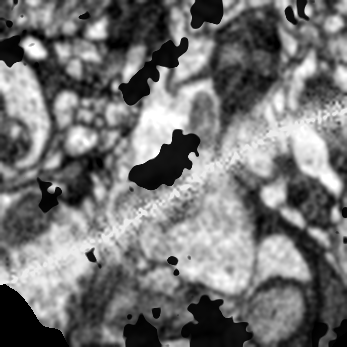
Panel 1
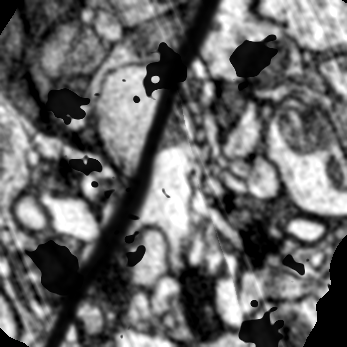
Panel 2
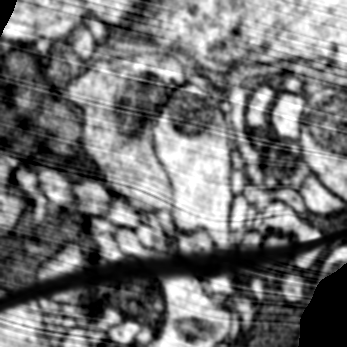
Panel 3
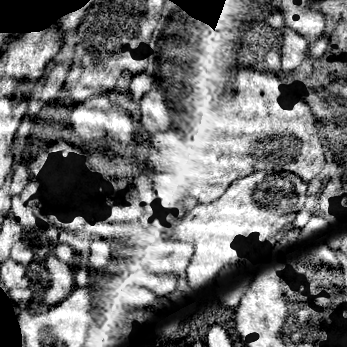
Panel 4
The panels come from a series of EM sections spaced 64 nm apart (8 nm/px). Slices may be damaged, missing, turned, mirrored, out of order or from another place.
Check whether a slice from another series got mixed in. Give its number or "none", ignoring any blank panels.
none

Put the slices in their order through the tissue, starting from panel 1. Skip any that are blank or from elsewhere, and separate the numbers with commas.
1, 2, 4, 3

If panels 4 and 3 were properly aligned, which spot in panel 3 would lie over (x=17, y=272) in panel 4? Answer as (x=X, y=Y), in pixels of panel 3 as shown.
(x=121, y=327)

